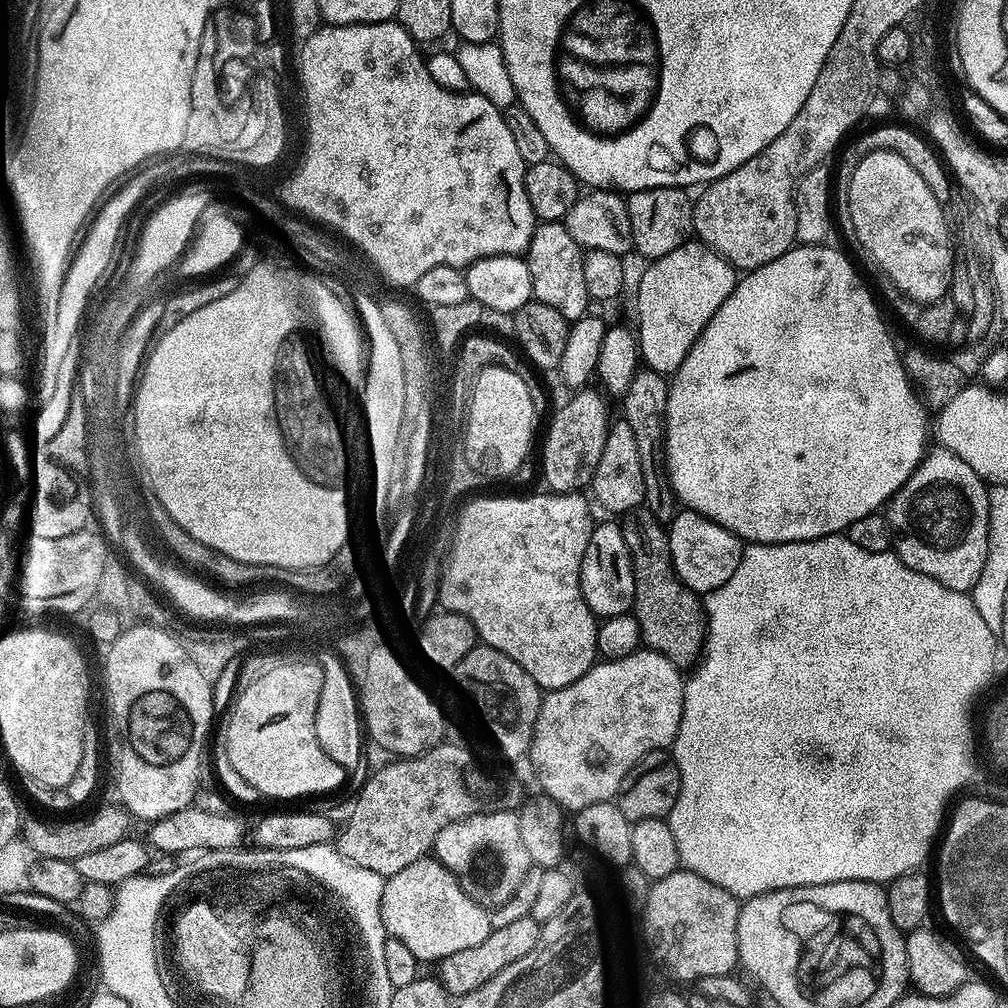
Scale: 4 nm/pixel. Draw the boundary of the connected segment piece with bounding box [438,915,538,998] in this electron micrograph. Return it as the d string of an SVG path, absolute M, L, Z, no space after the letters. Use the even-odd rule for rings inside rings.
M531 915L518 918L508 926L493 928L486 942L478 942L478 946L470 946L470 950L458 950L458 954L450 954L445 960L439 961L438 979L444 986L449 997L459 998L482 986L498 970L506 970L512 962L524 958L534 950L538 937L538 923Z

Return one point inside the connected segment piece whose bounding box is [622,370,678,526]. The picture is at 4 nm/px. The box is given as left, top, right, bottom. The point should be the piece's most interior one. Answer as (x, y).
(646, 402)

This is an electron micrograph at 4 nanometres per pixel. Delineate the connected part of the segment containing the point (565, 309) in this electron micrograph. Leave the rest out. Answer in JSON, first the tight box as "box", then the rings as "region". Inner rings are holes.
{"box":[526,221,591,322],"region":[[[561,221],[537,223],[526,249],[526,259],[535,299],[554,306],[570,322],[581,319],[589,311],[591,296],[586,288],[584,250]]]}

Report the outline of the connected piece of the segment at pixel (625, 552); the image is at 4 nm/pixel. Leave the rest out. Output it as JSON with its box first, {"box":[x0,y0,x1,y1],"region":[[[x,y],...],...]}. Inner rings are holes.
{"box":[578,523,634,618],"region":[[[597,523],[590,538],[583,541],[582,548],[584,553],[579,553],[578,556],[580,589],[586,606],[590,606],[590,610],[598,618],[631,613],[634,608],[634,566],[619,523]]]}

